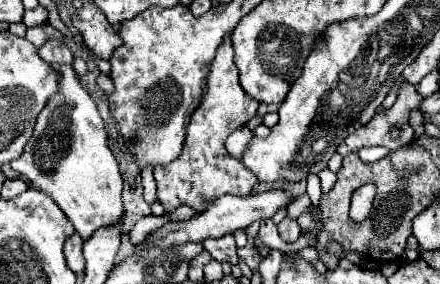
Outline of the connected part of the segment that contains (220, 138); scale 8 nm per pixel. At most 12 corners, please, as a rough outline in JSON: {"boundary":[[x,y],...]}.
{"boundary":[[221,44],[183,152],[155,168],[165,212],[247,196],[257,178],[225,150],[255,116]]}

